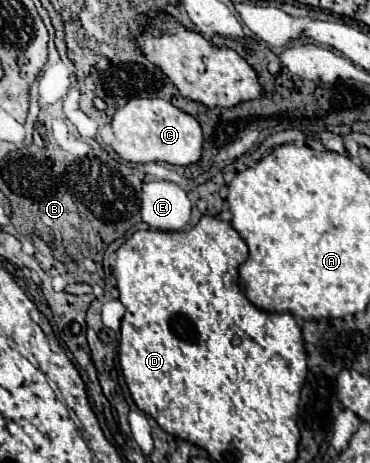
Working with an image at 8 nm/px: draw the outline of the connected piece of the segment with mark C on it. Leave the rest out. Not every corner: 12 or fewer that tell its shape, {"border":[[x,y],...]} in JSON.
{"border":[[164,99],[114,113],[110,147],[130,163],[190,165],[198,121]]}

